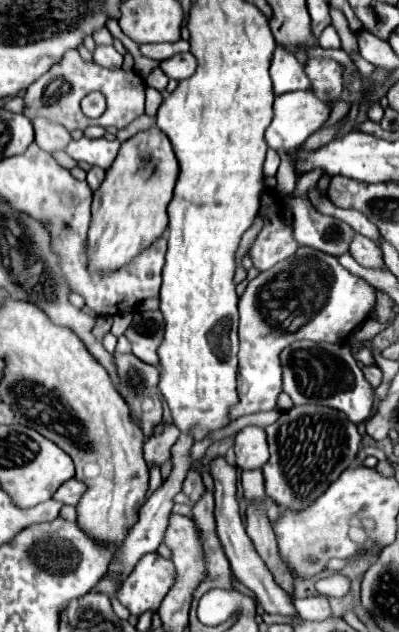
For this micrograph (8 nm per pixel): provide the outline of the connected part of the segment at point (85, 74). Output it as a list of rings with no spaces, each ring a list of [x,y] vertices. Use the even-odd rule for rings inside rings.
[[[69,50],[65,58],[55,64],[47,74],[43,74],[39,80],[35,80],[23,94],[25,108],[23,114],[29,120],[35,118],[45,118],[55,124],[61,124],[69,132],[73,130],[85,130],[87,126],[115,126],[115,128],[125,128],[129,122],[133,122],[137,116],[143,114],[145,106],[145,84],[135,72],[123,72],[123,70],[107,70],[101,68],[95,62],[87,62],[79,56],[77,50]],[[93,90],[99,90],[107,96],[107,110],[101,118],[87,118],[81,112],[81,98]]]

